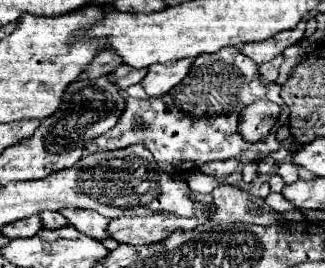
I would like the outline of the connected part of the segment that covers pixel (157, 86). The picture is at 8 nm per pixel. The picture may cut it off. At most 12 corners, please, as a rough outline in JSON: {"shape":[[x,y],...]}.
{"shape":[[193,59],[151,65],[141,81],[149,97],[165,95]]}

